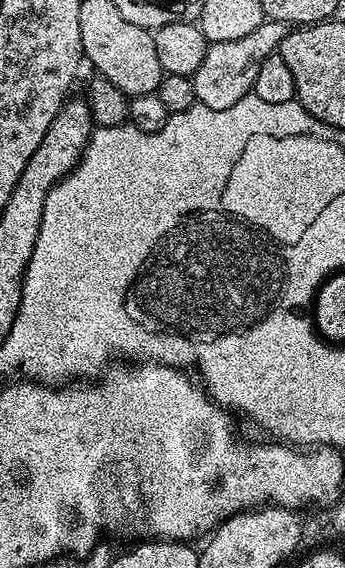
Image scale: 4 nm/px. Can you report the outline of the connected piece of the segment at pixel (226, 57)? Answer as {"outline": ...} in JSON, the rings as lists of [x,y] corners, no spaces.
{"outline":[[[266,19],[260,27],[256,27],[256,31],[251,31],[241,39],[207,44],[204,63],[196,67],[192,78],[195,102],[216,111],[224,111],[224,107],[232,107],[232,103],[240,103],[240,99],[251,96],[260,66],[281,46],[287,32],[287,22]]]}

